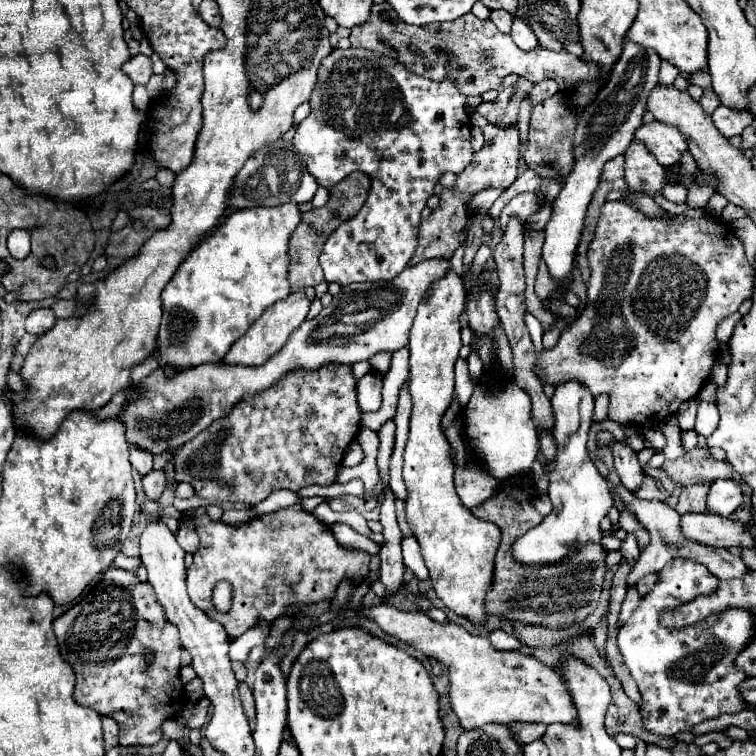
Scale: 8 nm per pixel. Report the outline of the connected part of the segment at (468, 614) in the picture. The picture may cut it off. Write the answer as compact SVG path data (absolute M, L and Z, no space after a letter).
M448 270L440 280L436 280L424 294L412 330L410 330L410 394L412 394L412 418L410 418L410 438L404 450L404 482L408 488L406 500L406 518L408 524L420 542L422 558L430 570L430 580L436 596L444 606L458 616L468 618L472 624L486 624L488 612L484 608L484 598L492 586L494 578L494 556L500 546L498 526L492 522L478 520L468 508L462 506L456 488L454 488L454 466L450 460L450 444L446 434L440 428L442 414L452 402L454 396L454 362L458 360L460 342L460 314L466 306L464 280L454 270Z

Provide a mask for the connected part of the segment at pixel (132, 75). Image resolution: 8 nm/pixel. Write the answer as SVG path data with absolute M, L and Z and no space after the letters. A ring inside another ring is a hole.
M138 54L138 56L130 58L130 60L126 62L126 66L124 66L124 72L128 74L128 78L130 78L134 84L142 84L142 86L146 86L148 80L150 80L150 76L154 74L154 72L152 72L152 62L150 62L150 58L144 56L144 54Z

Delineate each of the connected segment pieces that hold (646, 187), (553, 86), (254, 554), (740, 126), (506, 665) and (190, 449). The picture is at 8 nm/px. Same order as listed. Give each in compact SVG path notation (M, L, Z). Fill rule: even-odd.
M630 142L624 152L624 178L630 192L652 194L664 188L664 168L648 152L644 142Z
M556 80L538 82L538 84L534 84L534 88L532 88L532 92L530 92L530 102L532 102L532 104L538 104L538 102L542 102L542 100L546 100L546 98L550 98L552 94L558 94L558 92L560 92L560 88L558 88Z
M300 504L272 514L258 514L242 526L230 526L220 520L210 520L204 508L188 510L186 516L194 524L200 538L200 548L194 552L194 562L188 568L188 596L206 616L218 620L230 638L238 638L246 630L254 628L260 620L272 626L276 618L294 614L294 608L306 608L310 604L332 600L338 584L344 578L360 582L368 576L370 554L338 544L330 526L322 524L314 514L304 512ZM220 580L226 580L232 586L232 606L228 612L220 612L212 604L212 590Z
M718 106L712 114L712 120L714 120L716 128L726 138L742 134L742 130L752 122L752 118L754 116L748 114L748 112L738 112L738 110L732 110L732 108L726 108L726 106Z
M374 606L374 608L362 608L362 614L370 620L374 620L386 634L402 640L404 644L414 646L416 650L424 652L426 656L438 660L448 668L450 676L450 704L456 716L462 722L464 730L472 730L478 726L484 726L488 722L492 724L510 724L510 722L544 722L544 724L576 724L578 712L572 700L572 694L568 686L564 684L564 678L556 674L552 668L536 660L534 656L522 652L522 650L496 650L488 638L484 636L472 636L462 626L452 622L434 622L430 616L418 610L398 610L394 606Z
M330 362L318 370L290 370L284 378L260 394L244 396L224 418L212 422L196 438L180 446L172 460L176 482L188 482L200 498L214 504L244 502L258 504L280 488L302 490L306 486L334 484L336 470L342 464L344 452L360 432L362 410L356 400L356 378L352 366ZM214 450L218 452L218 466L214 468Z

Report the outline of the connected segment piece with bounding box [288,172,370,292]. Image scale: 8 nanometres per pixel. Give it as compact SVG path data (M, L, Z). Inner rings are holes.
M354 172L352 176L344 178L344 182L340 182L332 194L330 200L322 206L322 208L312 208L308 212L302 214L300 224L296 226L296 230L290 236L290 244L288 244L288 254L290 254L290 266L288 266L288 280L290 280L290 290L298 292L304 286L316 286L318 282L322 282L322 268L318 262L318 256L322 252L322 246L326 244L328 236L332 234L332 230L350 214L356 214L356 210L366 202L366 194L368 194L368 176Z

